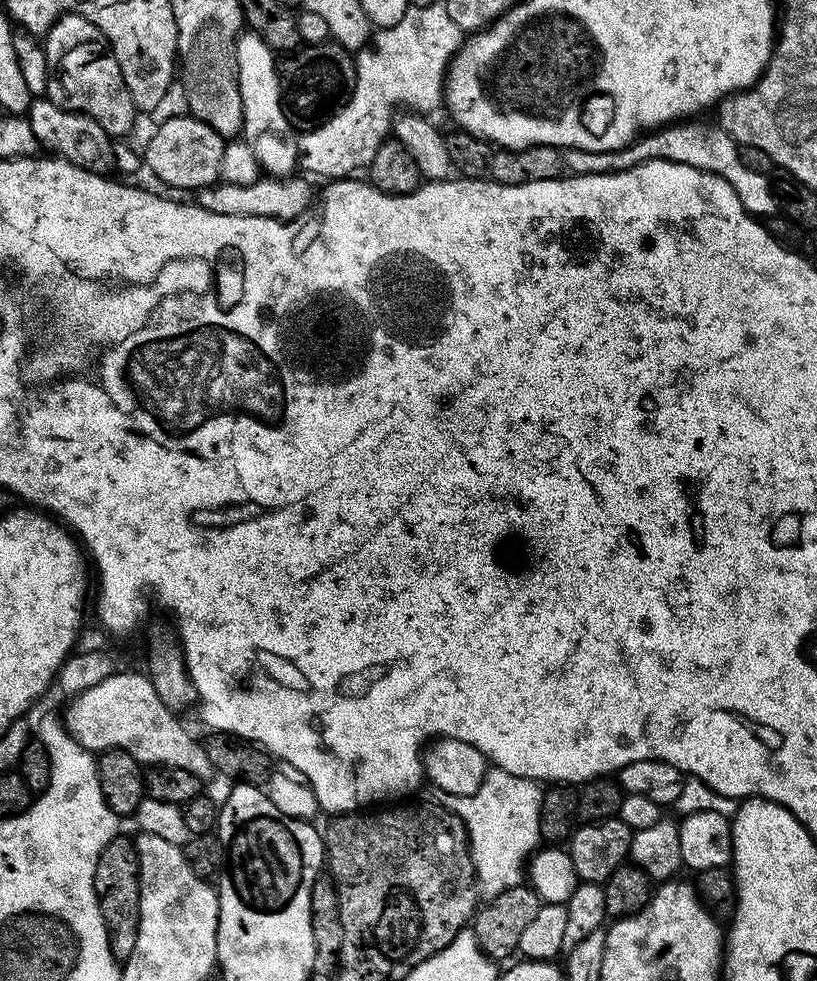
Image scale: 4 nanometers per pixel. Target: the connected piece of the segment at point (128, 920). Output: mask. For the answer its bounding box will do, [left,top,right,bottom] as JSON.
[94,834,140,962]

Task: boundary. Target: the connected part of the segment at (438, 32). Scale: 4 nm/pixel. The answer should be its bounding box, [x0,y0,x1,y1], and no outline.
[296,2,461,178]

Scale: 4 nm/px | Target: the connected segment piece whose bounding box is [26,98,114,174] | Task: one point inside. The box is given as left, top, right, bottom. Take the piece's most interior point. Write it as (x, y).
(73, 136)

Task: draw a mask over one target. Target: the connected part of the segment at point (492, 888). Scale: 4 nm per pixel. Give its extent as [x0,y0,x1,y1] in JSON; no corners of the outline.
[443,770,542,897]

